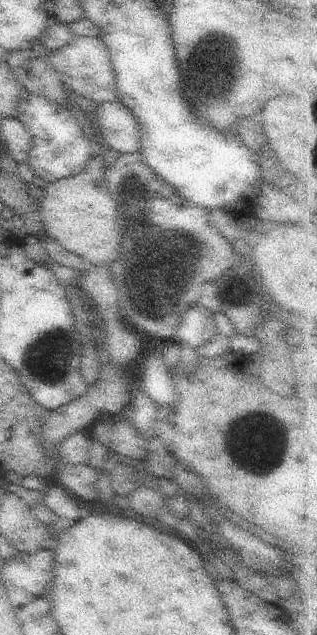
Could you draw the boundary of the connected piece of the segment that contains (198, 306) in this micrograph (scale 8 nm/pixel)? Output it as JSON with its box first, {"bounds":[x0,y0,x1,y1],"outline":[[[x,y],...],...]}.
{"bounds":[174,300,218,348],"outline":[[[198,300],[184,313],[174,339],[198,348],[218,332],[215,314]]]}

